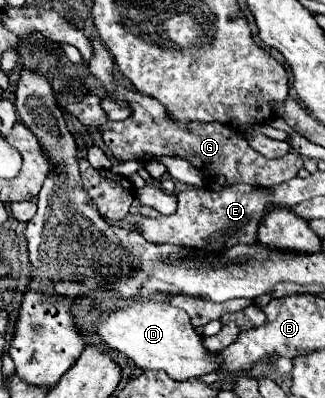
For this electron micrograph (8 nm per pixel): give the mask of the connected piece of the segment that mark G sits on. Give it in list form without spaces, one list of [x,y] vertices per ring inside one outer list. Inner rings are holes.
[[[97,40],[91,42],[95,46],[95,56],[89,62],[89,72],[101,80],[103,88],[111,98],[115,98],[115,94],[121,94],[121,98],[131,106],[131,116],[127,120],[105,122],[99,126],[99,134],[115,160],[121,162],[135,158],[147,162],[157,156],[177,156],[191,162],[197,170],[203,172],[207,180],[223,176],[227,184],[245,182],[253,186],[273,186],[297,176],[297,172],[301,170],[303,160],[293,150],[287,156],[271,160],[253,150],[241,134],[235,134],[235,130],[225,130],[223,126],[175,126],[173,122],[167,122],[167,118],[163,118],[163,106],[159,106],[159,102],[147,98],[145,94],[137,94],[135,90],[125,88],[115,80],[111,54]]]

